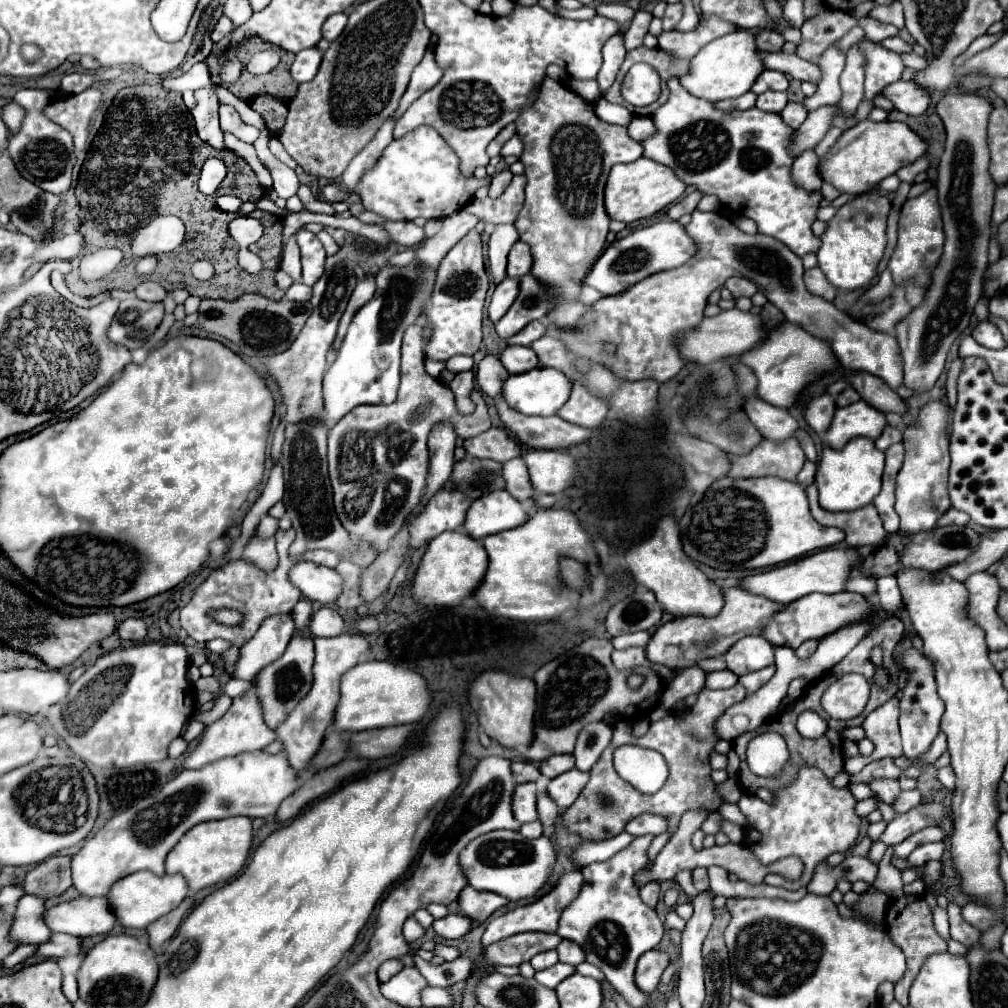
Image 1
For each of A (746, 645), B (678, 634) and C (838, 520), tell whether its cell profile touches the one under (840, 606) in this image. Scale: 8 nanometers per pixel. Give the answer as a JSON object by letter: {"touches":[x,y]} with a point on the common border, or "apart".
{"A":{"touches":[767,641]},"B":{"touches":[769,618]},"C":"apart"}

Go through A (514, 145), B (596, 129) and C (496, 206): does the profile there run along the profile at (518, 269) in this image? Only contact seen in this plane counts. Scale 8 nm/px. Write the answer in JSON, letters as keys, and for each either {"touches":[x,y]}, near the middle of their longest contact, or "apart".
{"A":"apart","B":{"touches":[531,252]},"C":"apart"}

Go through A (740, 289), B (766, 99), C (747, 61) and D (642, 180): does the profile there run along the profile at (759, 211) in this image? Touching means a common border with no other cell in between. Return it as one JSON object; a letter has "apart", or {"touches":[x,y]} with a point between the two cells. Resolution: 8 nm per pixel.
{"A":"apart","B":{"touches":[766,111]},"C":{"touches":[693,95]},"D":{"touches":[667,167]}}

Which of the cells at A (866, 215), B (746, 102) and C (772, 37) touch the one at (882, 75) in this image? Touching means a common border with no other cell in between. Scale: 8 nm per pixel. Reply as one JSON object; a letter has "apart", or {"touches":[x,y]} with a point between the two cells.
{"A":"apart","B":"apart","C":"apart"}

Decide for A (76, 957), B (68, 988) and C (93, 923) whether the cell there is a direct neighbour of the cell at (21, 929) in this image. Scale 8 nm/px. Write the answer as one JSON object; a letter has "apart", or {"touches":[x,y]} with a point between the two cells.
{"A":{"touches":[46,939]},"B":"apart","C":{"touches":[44,922]}}

